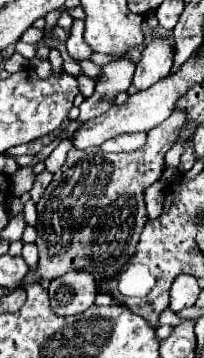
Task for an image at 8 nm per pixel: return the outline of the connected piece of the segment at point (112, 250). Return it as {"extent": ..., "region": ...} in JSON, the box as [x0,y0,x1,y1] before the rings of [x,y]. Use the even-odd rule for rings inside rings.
{"extent":[26,111,186,285],"region":[[[174,111],[166,121],[162,121],[158,127],[148,131],[148,139],[144,147],[130,153],[100,153],[98,147],[84,149],[84,151],[80,149],[68,151],[66,163],[54,175],[52,183],[46,187],[42,199],[38,201],[36,245],[40,251],[40,265],[38,265],[38,271],[28,273],[26,285],[36,283],[42,277],[52,281],[54,277],[60,277],[72,269],[88,269],[88,273],[94,273],[94,277],[100,281],[100,279],[114,277],[126,265],[148,221],[146,207],[144,207],[144,189],[160,179],[164,153],[176,143],[176,137],[180,135],[180,129],[184,127],[184,119],[186,119],[184,113]]]}

